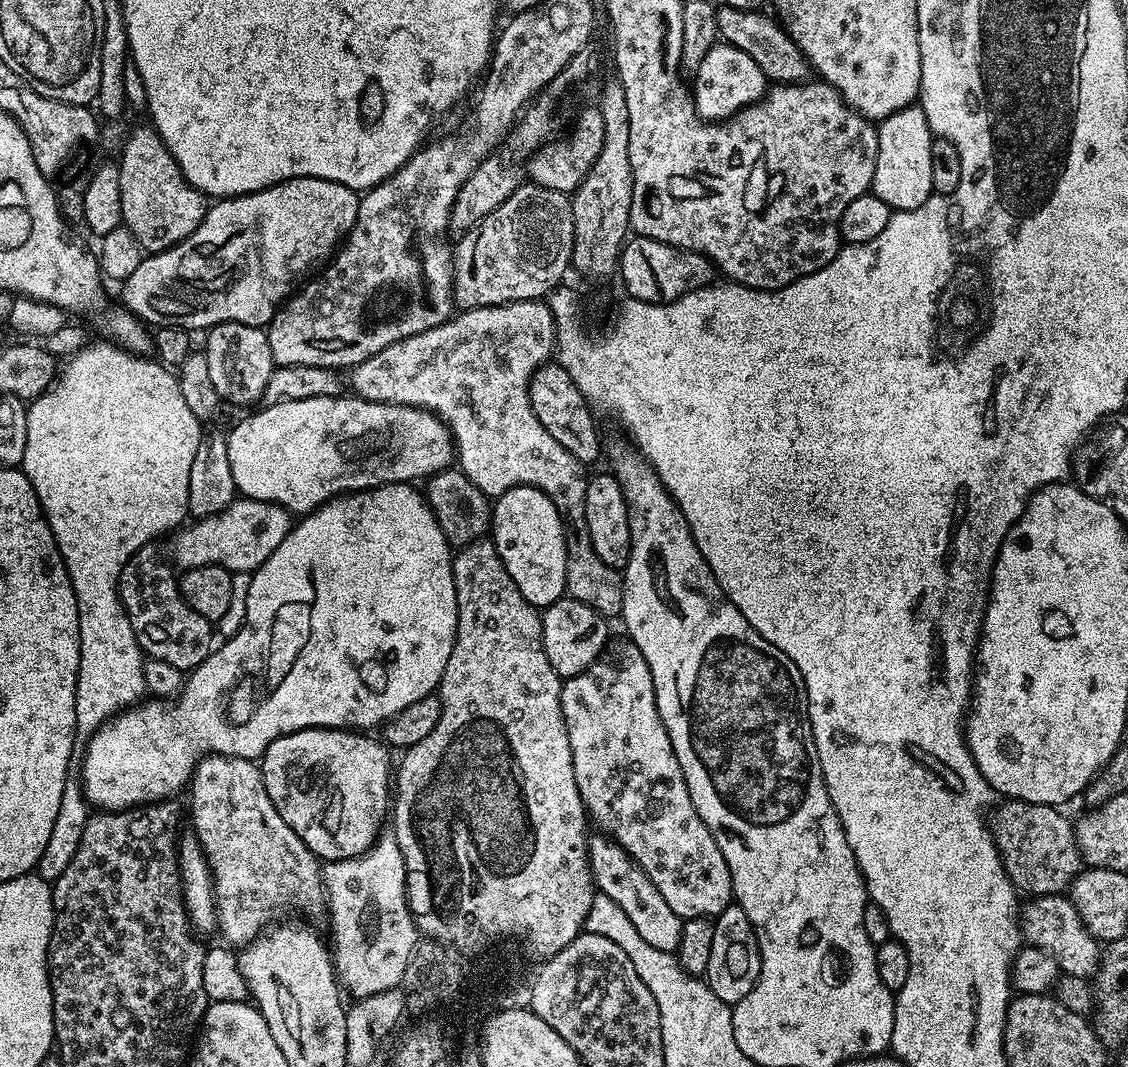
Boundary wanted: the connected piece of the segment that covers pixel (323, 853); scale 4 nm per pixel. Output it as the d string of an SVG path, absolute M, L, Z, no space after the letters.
M303 728L270 742L258 761L266 794L270 794L270 802L282 814L282 822L321 861L349 860L369 852L382 835L380 827L389 819L394 760L388 757L389 749L372 736L375 735L343 728Z

